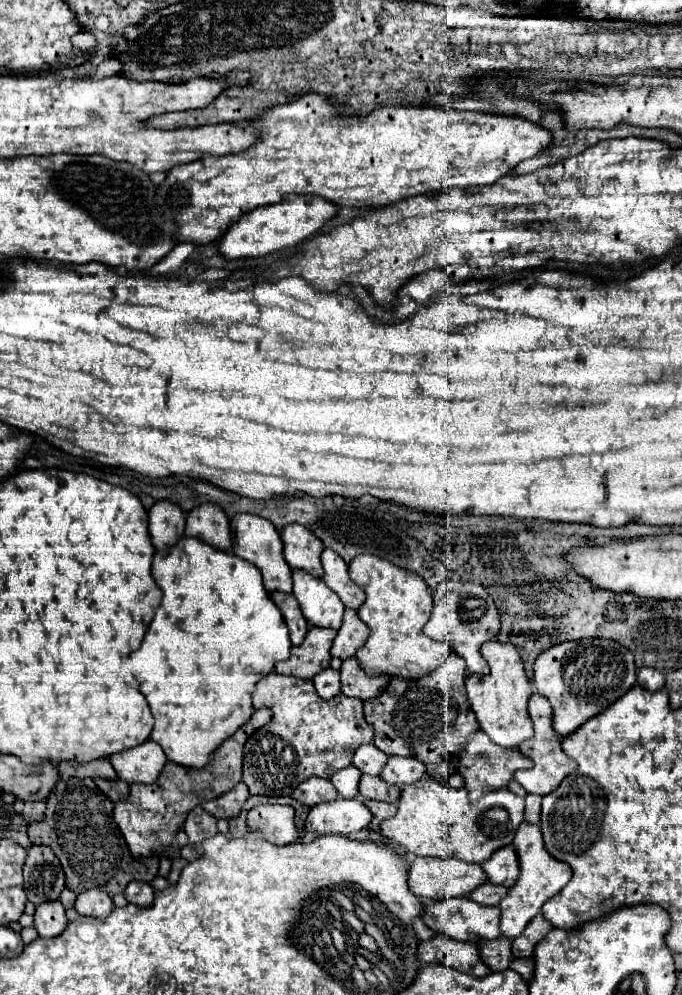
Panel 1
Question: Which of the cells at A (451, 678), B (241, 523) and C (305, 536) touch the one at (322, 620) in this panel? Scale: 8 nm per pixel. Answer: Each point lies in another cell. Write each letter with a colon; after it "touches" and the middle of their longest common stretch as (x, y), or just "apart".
A: apart
B: touches (292, 581)
C: touches (307, 573)

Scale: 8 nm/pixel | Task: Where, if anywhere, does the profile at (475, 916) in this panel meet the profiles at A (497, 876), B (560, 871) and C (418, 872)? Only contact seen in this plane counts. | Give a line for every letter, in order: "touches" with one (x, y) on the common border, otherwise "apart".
A: apart
B: touches (499, 920)
C: touches (447, 898)

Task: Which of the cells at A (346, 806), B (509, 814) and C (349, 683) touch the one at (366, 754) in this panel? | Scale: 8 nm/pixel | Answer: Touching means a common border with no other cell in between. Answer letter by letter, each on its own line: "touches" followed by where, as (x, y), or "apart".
A: apart
B: apart
C: apart

